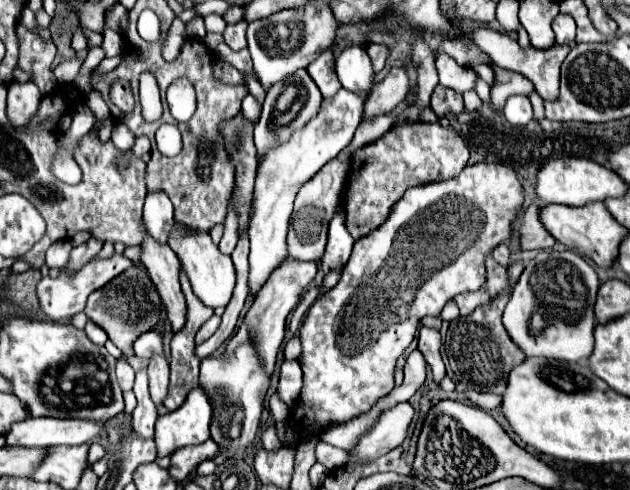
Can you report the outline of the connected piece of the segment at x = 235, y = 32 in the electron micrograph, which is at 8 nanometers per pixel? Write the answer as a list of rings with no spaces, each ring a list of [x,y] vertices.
[[[237,22],[237,24],[227,24],[223,36],[225,42],[231,50],[241,50],[247,46],[245,42],[245,30],[247,30],[247,22]]]

